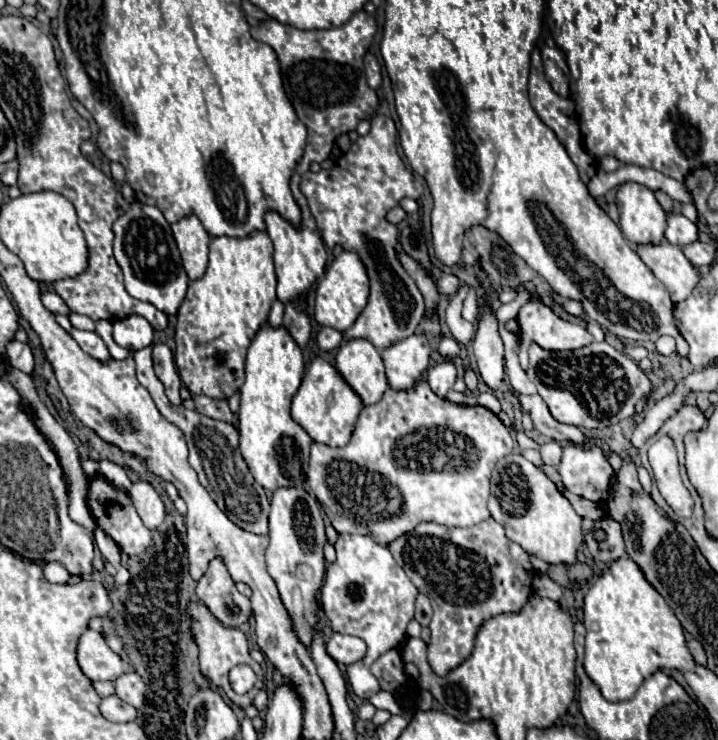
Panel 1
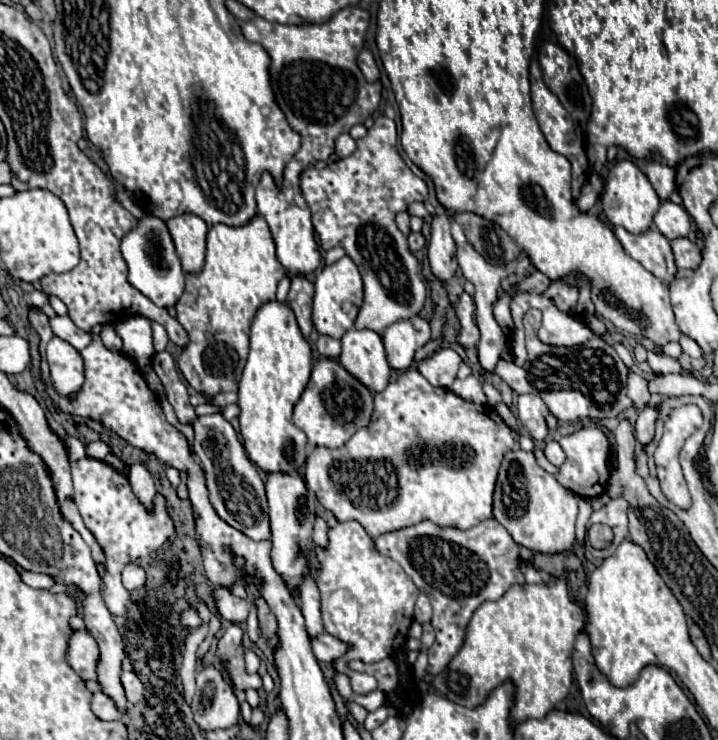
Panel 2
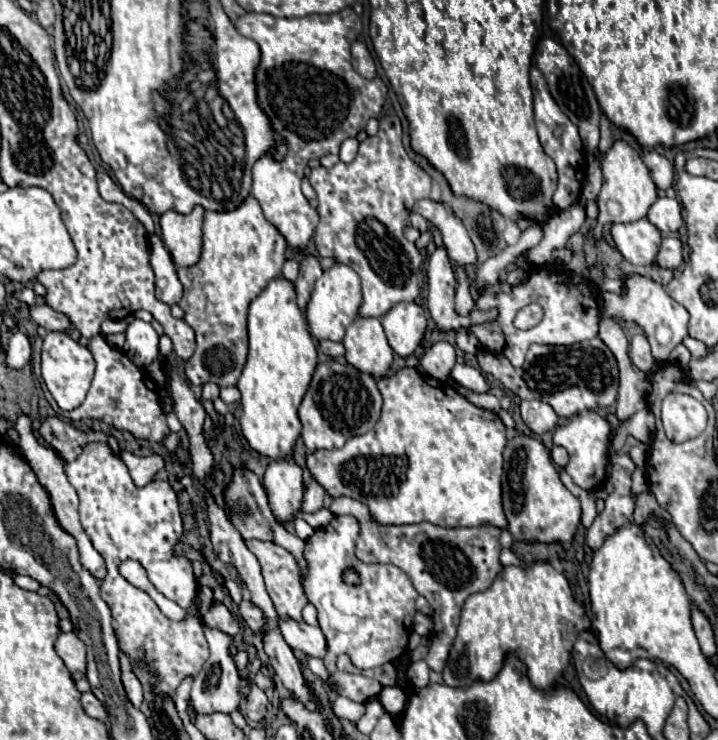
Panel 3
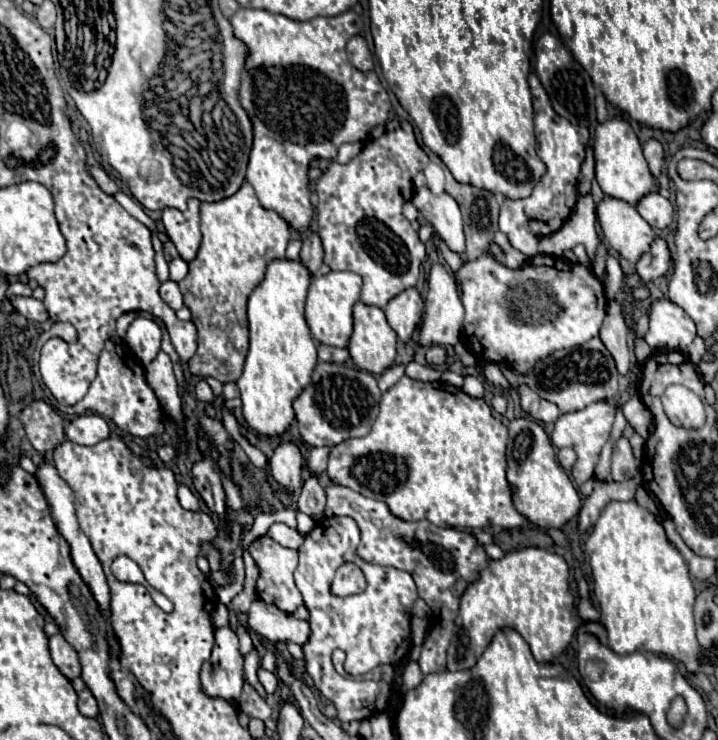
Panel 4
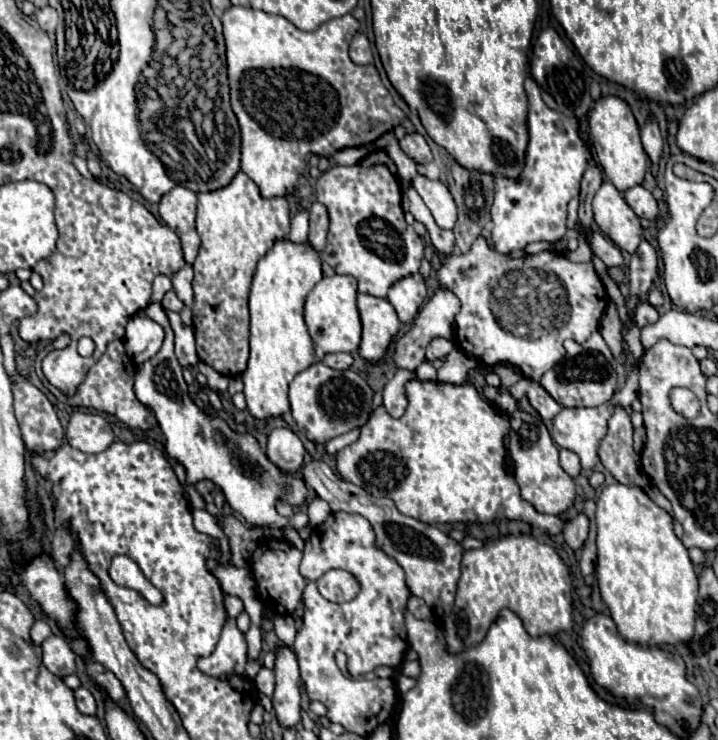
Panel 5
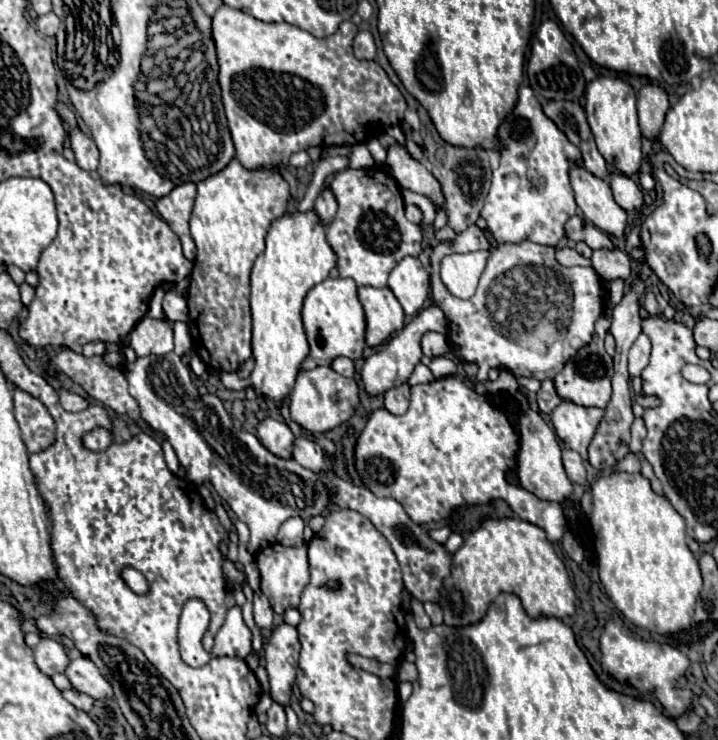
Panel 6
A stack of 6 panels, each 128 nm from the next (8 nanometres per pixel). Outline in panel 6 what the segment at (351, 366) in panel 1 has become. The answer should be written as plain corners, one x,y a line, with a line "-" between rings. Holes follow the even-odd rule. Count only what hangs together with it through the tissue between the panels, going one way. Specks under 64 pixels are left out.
360,286
358,298
366,312
366,344
380,346
386,342
394,332
402,330
404,326
404,310
396,300
394,292
384,288

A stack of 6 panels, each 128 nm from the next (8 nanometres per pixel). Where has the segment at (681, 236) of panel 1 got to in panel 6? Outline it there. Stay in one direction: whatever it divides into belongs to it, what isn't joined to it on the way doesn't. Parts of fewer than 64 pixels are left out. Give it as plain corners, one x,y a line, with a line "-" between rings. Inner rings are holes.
616,172
616,174
608,174
606,182
612,188
612,194
614,194
614,200
618,206
622,206
624,210
640,210
642,208
642,202
644,202
642,190
636,186
636,182
630,176

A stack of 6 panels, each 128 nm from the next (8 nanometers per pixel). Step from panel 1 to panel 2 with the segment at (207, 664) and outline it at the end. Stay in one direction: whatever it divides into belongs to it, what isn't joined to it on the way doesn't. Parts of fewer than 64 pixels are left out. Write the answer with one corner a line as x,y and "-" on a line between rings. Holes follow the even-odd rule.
230,624
224,636
218,642
218,658
226,660
226,666
232,674
232,682
236,688
256,688
261,690
262,678
256,673
252,676
244,670
244,654
242,654
242,628
238,624

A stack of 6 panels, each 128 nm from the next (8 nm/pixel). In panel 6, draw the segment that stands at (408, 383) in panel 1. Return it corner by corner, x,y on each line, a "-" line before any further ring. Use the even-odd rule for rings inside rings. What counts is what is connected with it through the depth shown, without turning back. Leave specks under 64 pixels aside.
404,256
404,260
400,260
390,272
388,286
400,300
404,314
416,316
428,296
430,276
418,258

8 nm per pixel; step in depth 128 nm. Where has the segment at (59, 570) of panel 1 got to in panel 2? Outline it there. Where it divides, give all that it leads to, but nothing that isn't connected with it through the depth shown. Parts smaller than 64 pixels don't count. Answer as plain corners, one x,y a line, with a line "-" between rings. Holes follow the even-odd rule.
20,570
20,576
24,580
24,584
32,586
32,588
50,588
54,584
54,580
46,574
36,574
36,572
26,572
26,570

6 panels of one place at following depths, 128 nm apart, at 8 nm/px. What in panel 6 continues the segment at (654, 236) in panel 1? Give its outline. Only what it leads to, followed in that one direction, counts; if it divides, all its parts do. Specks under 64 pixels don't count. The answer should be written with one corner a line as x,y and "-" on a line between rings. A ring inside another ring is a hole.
598,76
586,86
586,116
588,124
592,128
592,134
596,138
600,154
606,158
608,164
612,164
618,172
632,176
640,168
642,160
642,132
638,126
638,114
636,114
636,92
634,88
622,80
612,76

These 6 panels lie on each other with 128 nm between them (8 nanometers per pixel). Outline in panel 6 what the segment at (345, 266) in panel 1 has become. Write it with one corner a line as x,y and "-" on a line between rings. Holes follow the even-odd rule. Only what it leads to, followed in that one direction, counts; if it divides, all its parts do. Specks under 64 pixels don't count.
326,278
324,282
316,284
304,298
301,315
310,344
310,354
304,360
302,370
330,366
338,356
346,356
350,360
362,358
366,348
366,316
356,296
356,282
352,278

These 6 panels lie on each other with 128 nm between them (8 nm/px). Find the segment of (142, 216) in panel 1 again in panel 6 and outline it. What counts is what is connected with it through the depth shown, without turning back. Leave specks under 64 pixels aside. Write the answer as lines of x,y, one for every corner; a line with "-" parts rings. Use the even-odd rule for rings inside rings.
166,292
164,302
162,302
166,320
170,322
188,322
188,308
186,308
186,300
182,296
178,296
176,292

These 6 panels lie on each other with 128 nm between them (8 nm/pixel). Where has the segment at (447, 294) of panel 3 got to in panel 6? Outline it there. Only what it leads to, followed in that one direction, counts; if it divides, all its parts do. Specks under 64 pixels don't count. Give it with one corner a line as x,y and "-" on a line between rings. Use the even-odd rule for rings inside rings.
430,306
426,310
422,310
420,314
416,314
412,318
410,324
404,326
402,332
398,332
396,336
392,336
378,352
374,352
372,356
366,358
364,368
362,368
362,382
364,382
364,390
368,392
368,396
380,396
384,392
388,392
390,388
402,386
404,382
408,382
408,378
414,372
414,366
420,362
422,358
422,350
420,350
420,338
424,332
440,332
446,334
448,332
448,322
442,314
442,310
438,306

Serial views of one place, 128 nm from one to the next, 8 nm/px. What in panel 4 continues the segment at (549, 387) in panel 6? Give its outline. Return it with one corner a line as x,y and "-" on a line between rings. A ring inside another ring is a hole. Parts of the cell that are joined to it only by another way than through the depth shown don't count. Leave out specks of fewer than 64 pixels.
492,362
485,363
482,366
483,374
486,380
493,383
496,386
501,386
504,389
509,388
510,385
507,379
501,373
500,369
496,369
496,368
498,367
495,364
492,364
-
522,384
518,388
518,394
522,410
528,412
534,420
540,420
540,422
556,422
558,420
560,408
540,396
536,396
536,392
532,392
526,384

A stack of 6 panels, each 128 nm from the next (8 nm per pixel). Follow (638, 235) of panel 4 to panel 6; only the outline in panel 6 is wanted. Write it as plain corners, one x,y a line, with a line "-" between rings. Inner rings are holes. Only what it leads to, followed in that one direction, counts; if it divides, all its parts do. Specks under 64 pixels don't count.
574,164
570,168
570,184
584,218
600,230
622,238
626,228
626,212
614,202
606,180
592,176
584,166

